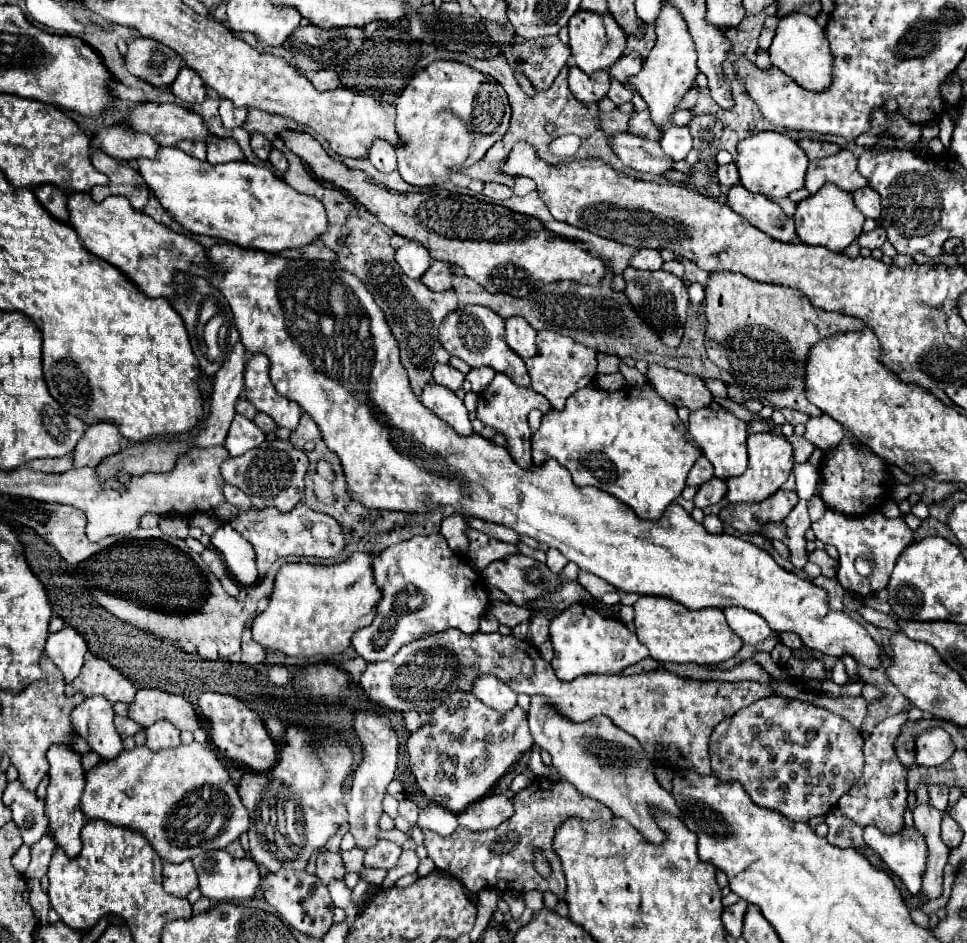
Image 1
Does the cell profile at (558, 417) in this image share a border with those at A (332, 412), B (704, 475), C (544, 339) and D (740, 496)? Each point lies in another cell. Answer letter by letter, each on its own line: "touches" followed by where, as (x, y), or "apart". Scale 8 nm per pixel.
A: touches (602, 490)
B: touches (691, 468)
C: touches (569, 396)
D: apart

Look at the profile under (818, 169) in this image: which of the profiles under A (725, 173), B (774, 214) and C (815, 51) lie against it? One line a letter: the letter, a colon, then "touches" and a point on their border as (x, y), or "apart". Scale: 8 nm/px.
A: apart
B: apart
C: apart

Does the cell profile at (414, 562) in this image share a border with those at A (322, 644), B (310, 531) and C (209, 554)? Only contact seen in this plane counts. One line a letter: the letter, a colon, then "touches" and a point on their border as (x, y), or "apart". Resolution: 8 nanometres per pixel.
A: touches (376, 605)
B: apart
C: apart

